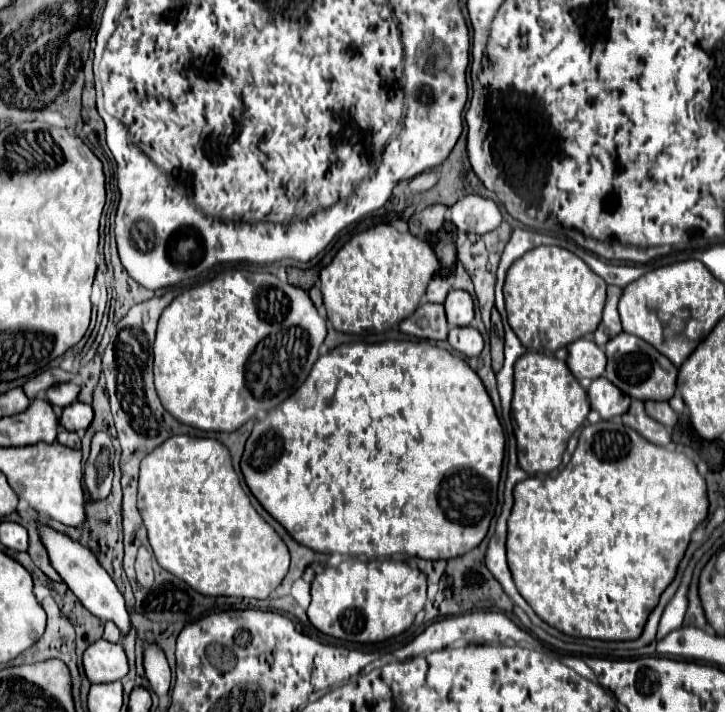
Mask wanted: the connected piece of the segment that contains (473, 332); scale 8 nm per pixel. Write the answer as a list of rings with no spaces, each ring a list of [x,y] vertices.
[[[451,327],[447,341],[455,351],[467,357],[479,357],[483,351],[483,337],[475,327]]]

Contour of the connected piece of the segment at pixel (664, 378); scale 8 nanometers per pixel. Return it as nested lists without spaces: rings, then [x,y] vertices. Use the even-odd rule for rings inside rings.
[[[619,333],[613,337],[607,347],[607,371],[605,379],[609,379],[615,387],[619,387],[625,395],[639,399],[639,401],[669,401],[675,395],[677,389],[677,367],[661,355],[657,349],[653,349],[649,343],[641,341],[635,335]]]

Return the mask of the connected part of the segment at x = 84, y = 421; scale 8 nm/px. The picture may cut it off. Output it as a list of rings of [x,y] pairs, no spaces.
[[[75,401],[63,409],[59,421],[61,421],[61,427],[67,431],[77,431],[77,433],[85,431],[93,421],[93,409],[91,405]]]

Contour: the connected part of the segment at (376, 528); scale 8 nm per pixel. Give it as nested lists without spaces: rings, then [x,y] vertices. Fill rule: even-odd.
[[[383,341],[383,343],[345,343],[321,355],[313,365],[305,385],[285,399],[277,409],[269,411],[263,421],[257,421],[251,437],[247,439],[241,469],[251,493],[259,503],[297,539],[319,553],[343,553],[343,555],[365,555],[365,557],[389,557],[403,553],[419,559],[453,559],[475,549],[487,535],[489,523],[497,507],[497,487],[501,477],[505,453],[503,427],[497,419],[495,407],[489,393],[485,391],[479,375],[451,351],[439,349],[429,341]]]

